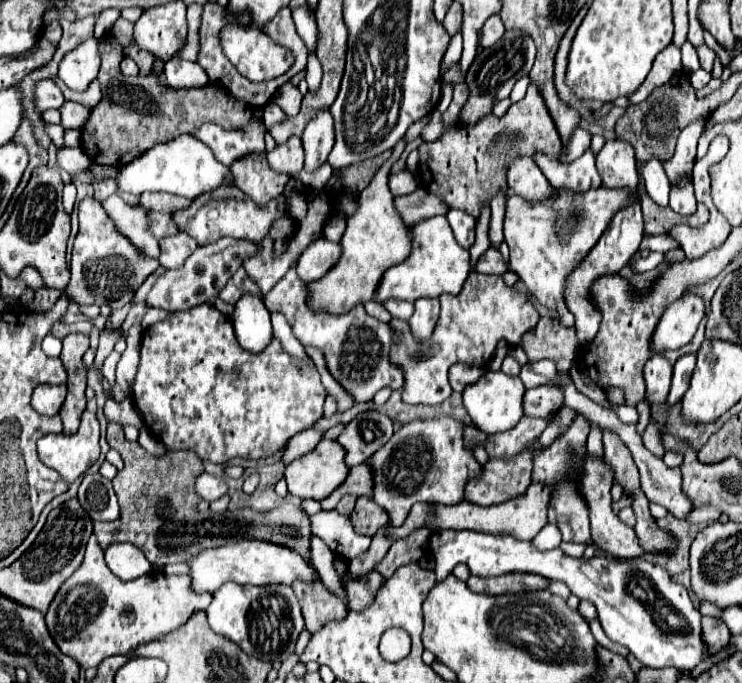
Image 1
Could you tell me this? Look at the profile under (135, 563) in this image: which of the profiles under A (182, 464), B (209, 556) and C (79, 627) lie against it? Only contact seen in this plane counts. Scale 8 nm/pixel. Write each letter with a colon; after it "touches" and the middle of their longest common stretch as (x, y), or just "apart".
A: touches (136, 547)
B: apart
C: touches (119, 577)

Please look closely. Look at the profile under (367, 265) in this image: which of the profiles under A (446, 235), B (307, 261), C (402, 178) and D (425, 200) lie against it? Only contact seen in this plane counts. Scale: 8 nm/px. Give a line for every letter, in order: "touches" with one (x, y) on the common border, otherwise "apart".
A: touches (396, 264)
B: touches (332, 268)
C: touches (388, 186)
D: touches (399, 213)

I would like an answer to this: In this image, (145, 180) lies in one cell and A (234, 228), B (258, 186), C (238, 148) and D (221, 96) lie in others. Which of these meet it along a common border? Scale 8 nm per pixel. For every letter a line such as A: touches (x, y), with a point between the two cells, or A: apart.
A: touches (212, 191)
B: touches (232, 175)
C: touches (210, 151)
D: touches (155, 145)

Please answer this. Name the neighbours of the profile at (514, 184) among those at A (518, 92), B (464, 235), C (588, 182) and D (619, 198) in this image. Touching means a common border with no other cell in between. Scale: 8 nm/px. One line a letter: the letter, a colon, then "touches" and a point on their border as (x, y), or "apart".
A: apart
B: apart
C: touches (543, 174)
D: touches (531, 202)

